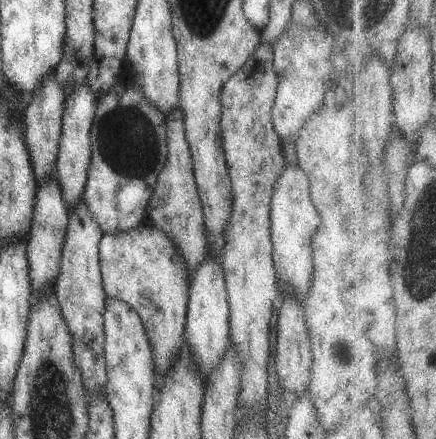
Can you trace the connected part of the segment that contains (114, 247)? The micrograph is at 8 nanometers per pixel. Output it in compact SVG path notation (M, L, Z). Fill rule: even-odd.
M147 218L132 230L104 233L100 238L99 262L105 296L126 302L138 314L152 350L156 392L170 368L176 352L184 347L183 331L191 273L186 260L176 250L172 238L154 228Z

